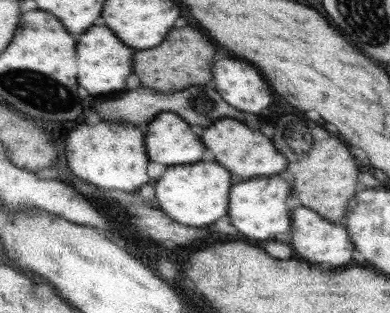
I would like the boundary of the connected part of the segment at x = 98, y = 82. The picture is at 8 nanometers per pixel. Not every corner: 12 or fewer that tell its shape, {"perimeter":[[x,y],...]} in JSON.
{"perimeter":[[89,27],[81,43],[81,87],[125,89],[133,49],[111,29]]}

